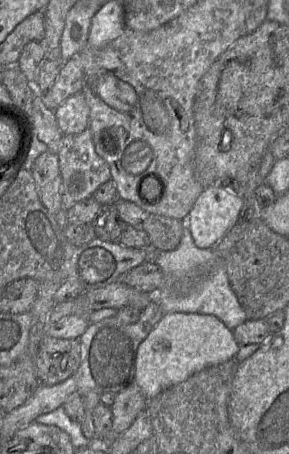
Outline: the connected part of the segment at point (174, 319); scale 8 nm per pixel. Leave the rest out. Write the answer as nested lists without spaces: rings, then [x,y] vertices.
[[[167,313],[138,347],[133,383],[152,399],[209,366],[235,358],[240,346],[233,331],[214,315]]]

